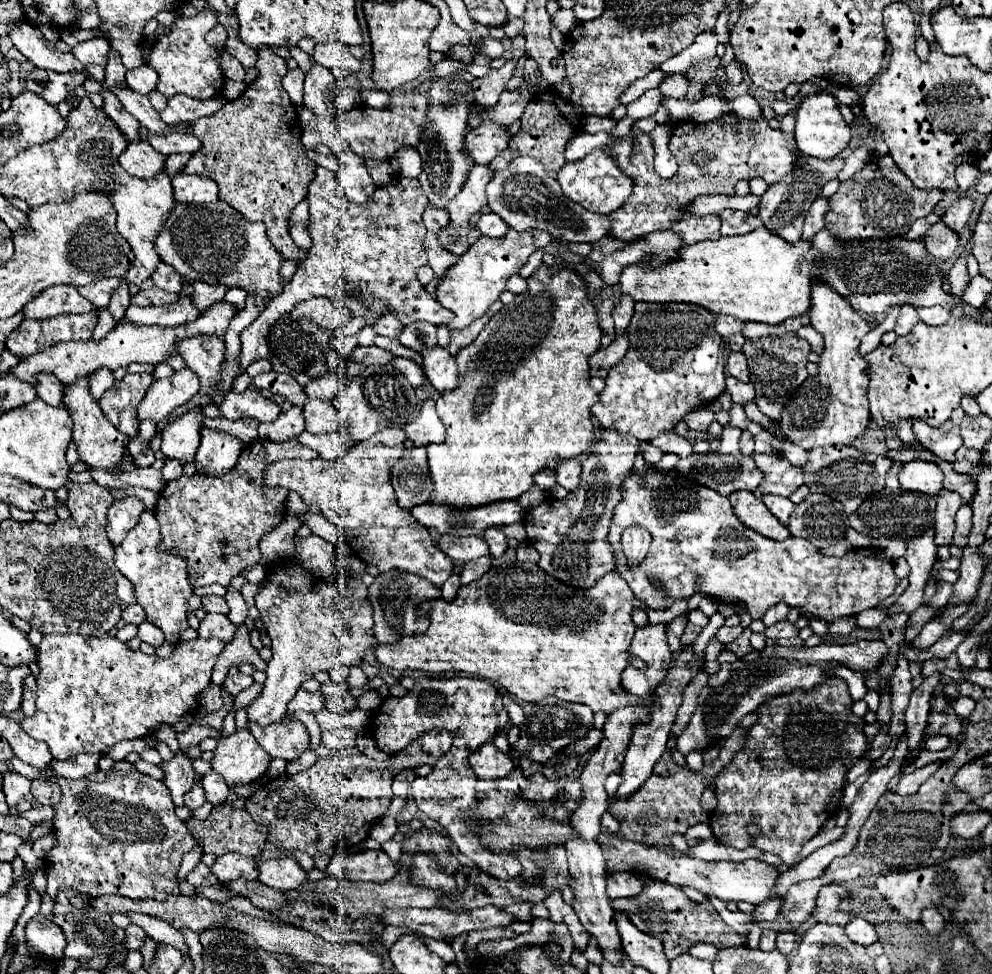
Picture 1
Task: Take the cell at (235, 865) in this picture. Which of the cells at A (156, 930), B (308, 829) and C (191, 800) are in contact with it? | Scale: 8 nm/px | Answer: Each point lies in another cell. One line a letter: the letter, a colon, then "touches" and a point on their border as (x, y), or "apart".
A: apart
B: apart
C: apart

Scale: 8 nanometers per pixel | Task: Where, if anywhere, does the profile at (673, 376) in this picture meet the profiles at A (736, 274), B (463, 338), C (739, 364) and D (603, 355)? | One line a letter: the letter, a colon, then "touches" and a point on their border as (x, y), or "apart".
A: touches (681, 302)
B: apart
C: touches (725, 363)
D: touches (625, 353)

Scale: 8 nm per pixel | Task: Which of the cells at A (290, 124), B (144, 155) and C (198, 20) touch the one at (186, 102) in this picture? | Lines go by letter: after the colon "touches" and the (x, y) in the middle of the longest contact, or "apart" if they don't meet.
A: touches (210, 115)
B: apart
C: touches (195, 98)

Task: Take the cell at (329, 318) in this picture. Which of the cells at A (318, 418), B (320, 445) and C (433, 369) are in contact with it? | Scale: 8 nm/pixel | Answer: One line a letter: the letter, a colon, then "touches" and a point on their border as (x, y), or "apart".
A: apart
B: apart
C: apart

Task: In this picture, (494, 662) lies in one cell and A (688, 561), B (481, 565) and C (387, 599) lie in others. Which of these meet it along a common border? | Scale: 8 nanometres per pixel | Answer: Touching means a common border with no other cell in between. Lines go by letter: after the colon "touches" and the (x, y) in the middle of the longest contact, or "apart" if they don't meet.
A: touches (621, 575)
B: touches (478, 578)
C: touches (417, 633)

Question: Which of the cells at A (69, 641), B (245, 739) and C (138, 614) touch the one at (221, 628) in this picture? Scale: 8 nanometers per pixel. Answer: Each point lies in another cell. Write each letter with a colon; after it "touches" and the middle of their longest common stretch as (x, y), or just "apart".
A: touches (213, 636)
B: apart
C: apart

